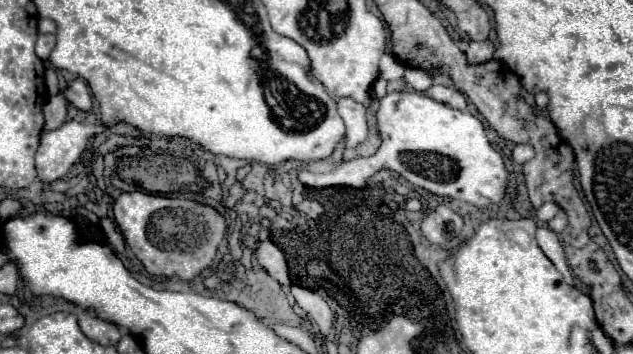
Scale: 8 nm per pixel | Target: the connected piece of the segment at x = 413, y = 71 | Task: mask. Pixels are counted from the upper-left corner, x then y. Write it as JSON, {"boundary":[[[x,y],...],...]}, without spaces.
{"boundary":[[[406,68],[406,74],[404,74],[404,80],[416,90],[416,92],[424,92],[428,86],[424,84],[424,80],[422,80],[422,76],[424,76],[424,72],[420,70],[420,68]]]}

